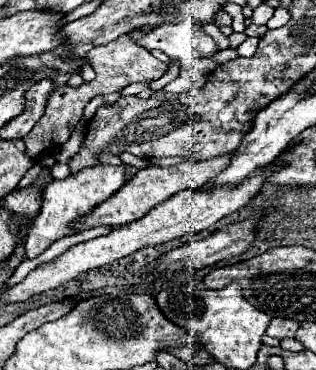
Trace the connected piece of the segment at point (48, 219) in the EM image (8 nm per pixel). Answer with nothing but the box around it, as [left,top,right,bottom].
[24,163,130,257]

